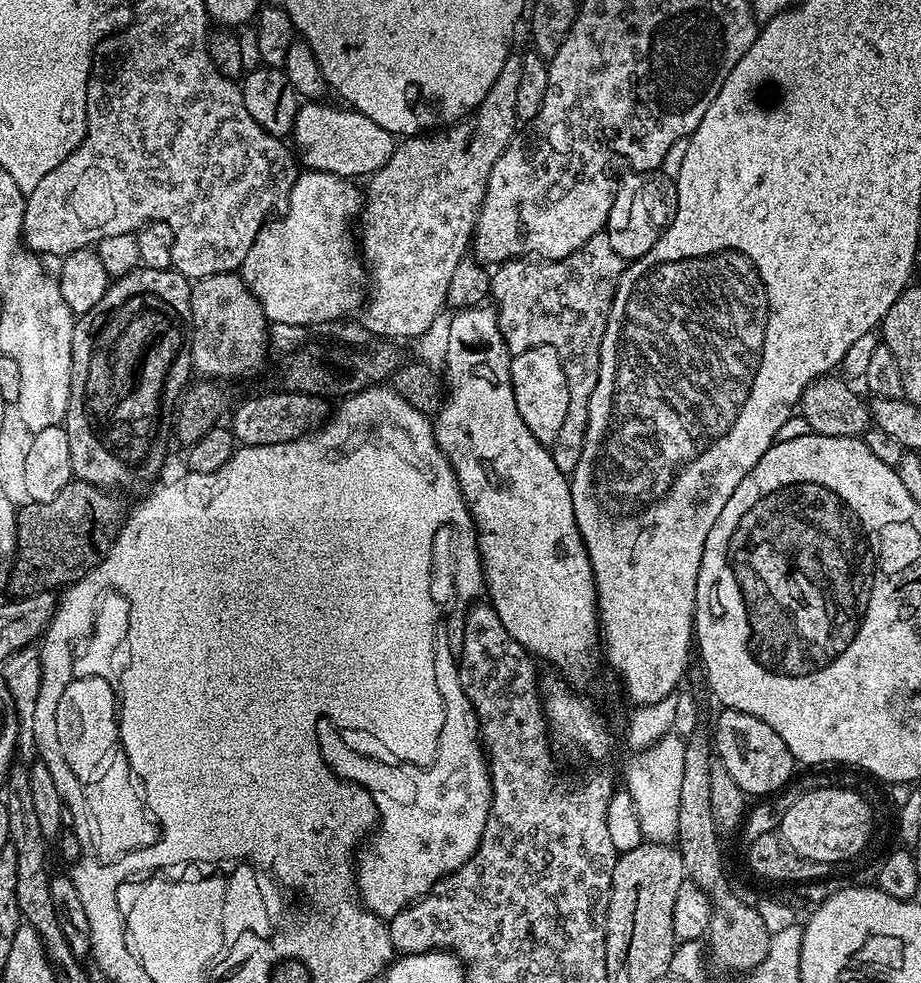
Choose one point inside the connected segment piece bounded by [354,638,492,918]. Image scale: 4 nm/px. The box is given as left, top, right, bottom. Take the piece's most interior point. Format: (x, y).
(408, 857)

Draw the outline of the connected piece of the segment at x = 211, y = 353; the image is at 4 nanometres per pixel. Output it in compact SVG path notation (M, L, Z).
M236 272L210 274L195 281L188 294L186 312L190 317L192 364L200 371L201 377L213 382L225 382L224 380L236 380L239 376L252 376L263 366L264 359L268 356L268 348L270 349L270 321L264 315L262 306L252 297L252 291L245 286L243 279Z

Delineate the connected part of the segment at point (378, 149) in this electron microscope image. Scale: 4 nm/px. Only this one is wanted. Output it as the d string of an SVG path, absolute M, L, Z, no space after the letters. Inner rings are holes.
M304 102L297 107L290 140L296 143L296 152L305 169L329 172L345 178L367 178L377 172L392 156L394 137L382 130L378 122L347 107L331 108L325 102Z

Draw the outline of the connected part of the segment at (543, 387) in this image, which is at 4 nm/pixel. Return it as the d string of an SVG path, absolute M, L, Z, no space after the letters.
M540 344L537 348L527 348L525 352L517 352L511 357L512 389L518 406L518 414L522 414L522 422L541 442L555 440L566 416L568 405L568 383L562 370L562 362L556 349Z

